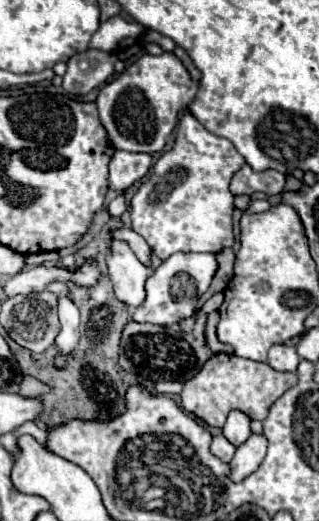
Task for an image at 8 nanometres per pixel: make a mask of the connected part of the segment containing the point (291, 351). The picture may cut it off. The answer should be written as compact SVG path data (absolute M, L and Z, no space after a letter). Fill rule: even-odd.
M276 344L270 348L268 352L268 364L274 370L282 370L282 372L296 372L298 364L300 364L300 356L296 352L294 346L286 346L286 344Z

